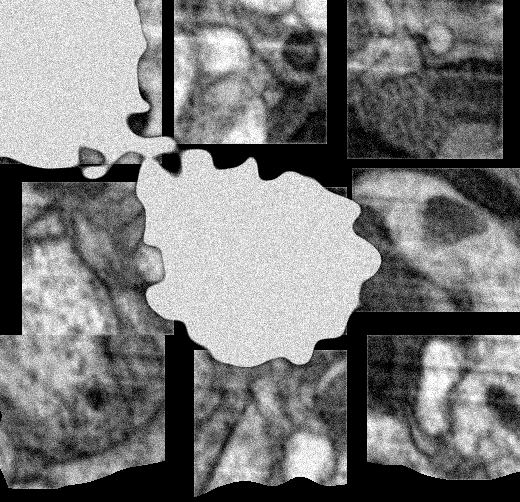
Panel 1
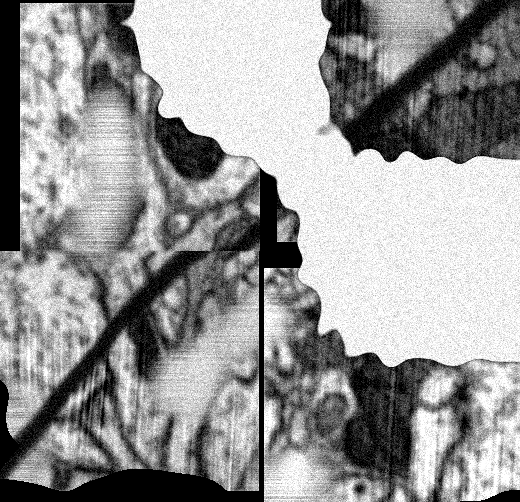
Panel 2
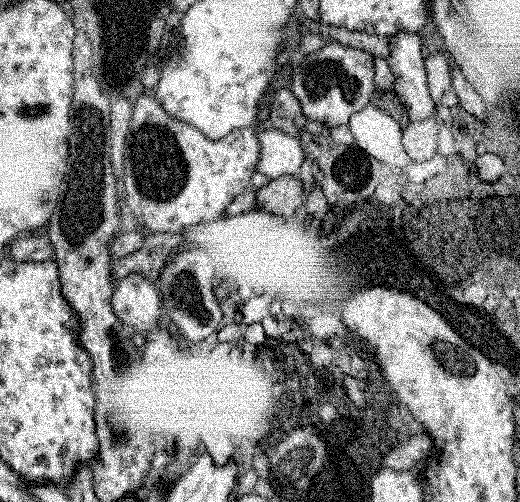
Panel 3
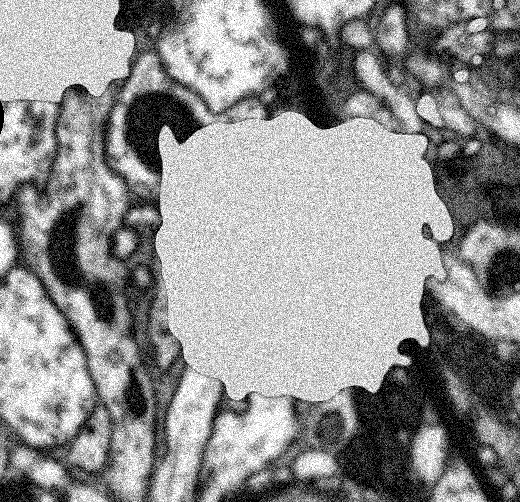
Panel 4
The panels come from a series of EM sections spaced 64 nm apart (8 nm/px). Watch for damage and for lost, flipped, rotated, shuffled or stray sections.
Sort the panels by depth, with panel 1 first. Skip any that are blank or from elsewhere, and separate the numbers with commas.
1, 3, 2, 4

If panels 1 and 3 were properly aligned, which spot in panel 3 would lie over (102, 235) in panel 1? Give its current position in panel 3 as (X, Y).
(87, 268)

